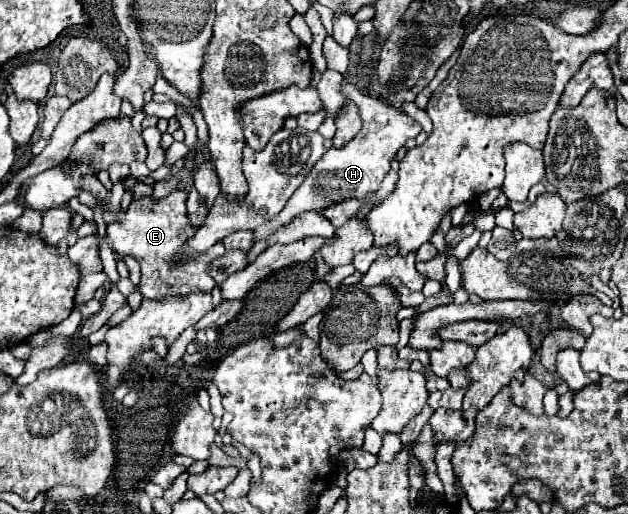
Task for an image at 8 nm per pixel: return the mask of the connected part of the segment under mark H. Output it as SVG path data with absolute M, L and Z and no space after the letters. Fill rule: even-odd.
M343 83L342 91L347 99L354 100L358 104L358 114L362 118L362 130L358 132L358 138L348 142L342 148L328 148L326 154L312 166L308 178L302 182L302 186L292 194L288 204L280 214L276 214L270 222L258 226L254 230L254 242L272 234L288 222L292 222L296 216L314 210L320 212L324 206L332 206L336 202L348 200L348 198L364 198L368 192L378 190L384 174L390 170L390 158L410 140L416 138L422 130L418 122L408 118L402 110L394 106L386 106L382 100L372 98L368 94L362 94L357 87L349 83Z

